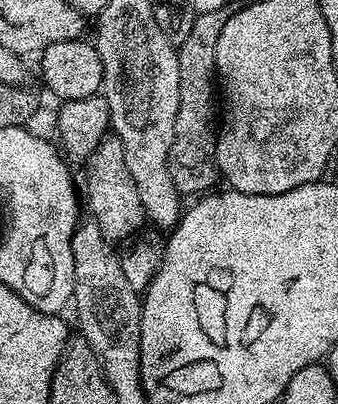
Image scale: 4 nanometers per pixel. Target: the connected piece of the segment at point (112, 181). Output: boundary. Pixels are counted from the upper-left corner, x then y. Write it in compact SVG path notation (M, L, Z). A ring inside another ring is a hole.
M114 135L104 137L103 141L93 151L93 155L87 158L85 168L87 168L87 197L85 193L85 205L86 208L87 205L91 208L90 216L101 227L101 235L103 238L112 243L120 243L119 241L125 240L126 237L133 236L134 233L142 227L142 225L145 225L145 214L143 212L143 208L141 207L141 195L137 195L137 183L133 183L133 175L129 175L129 166L125 164L125 147L121 147L121 139Z

